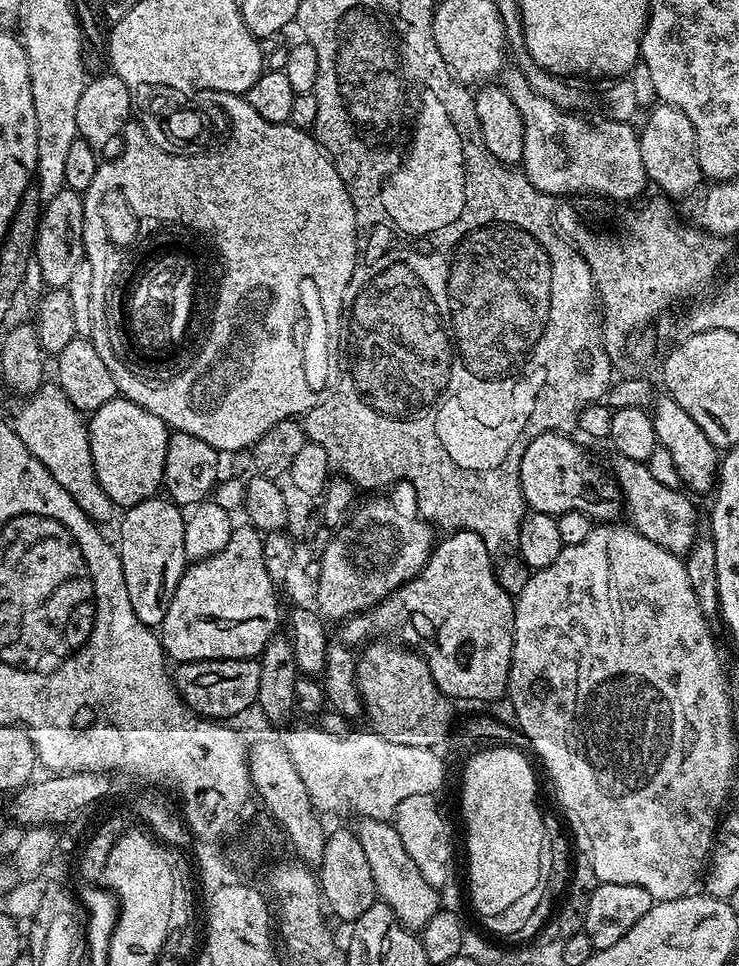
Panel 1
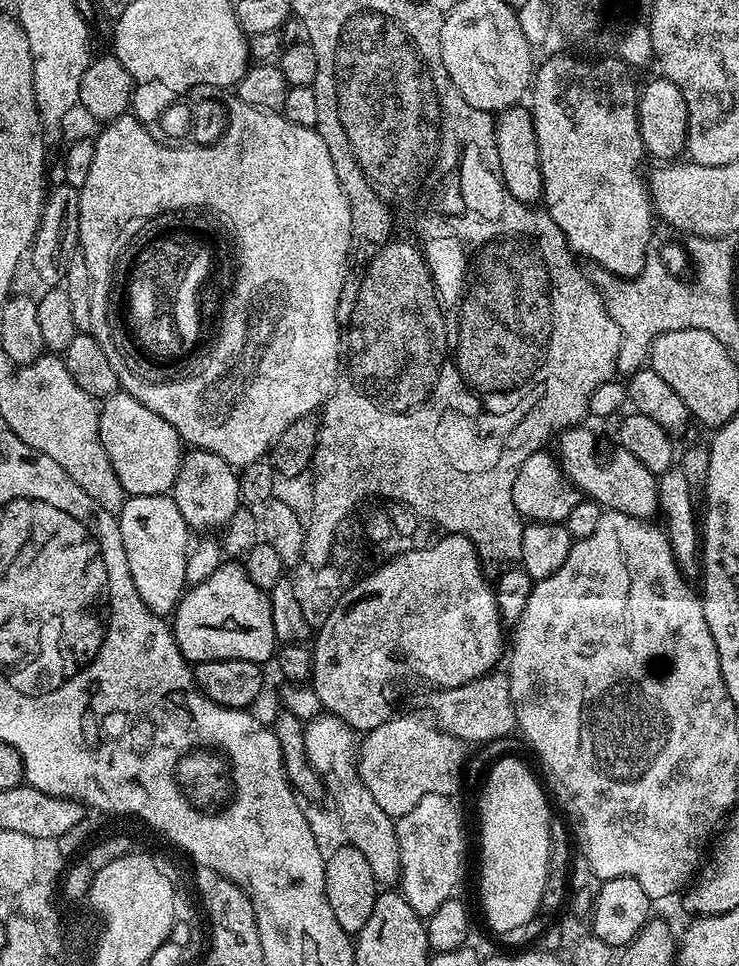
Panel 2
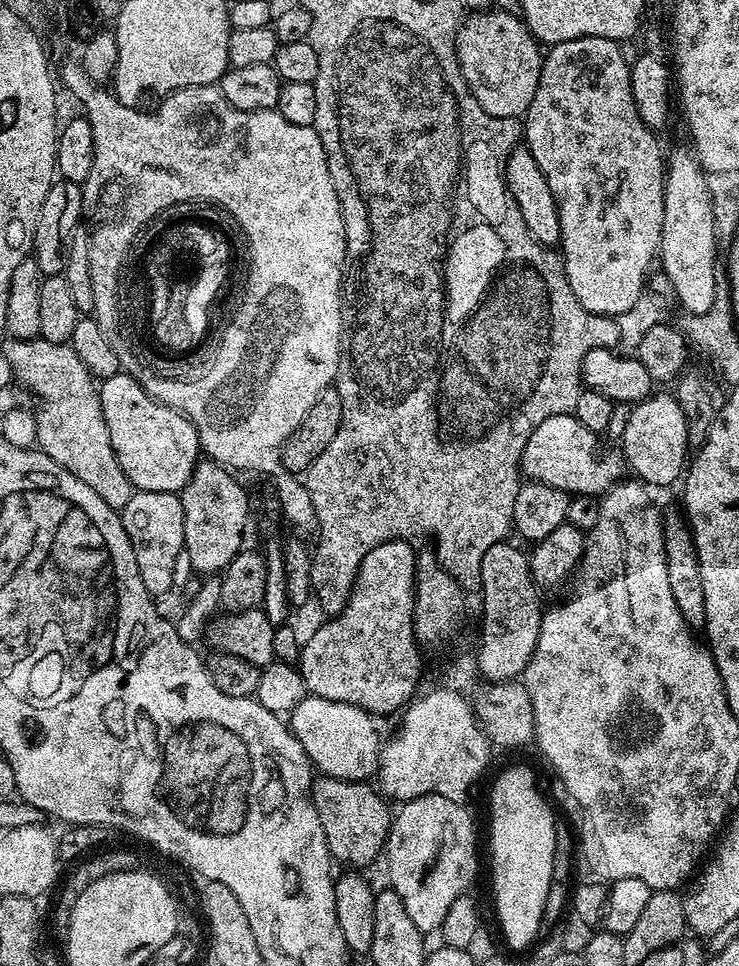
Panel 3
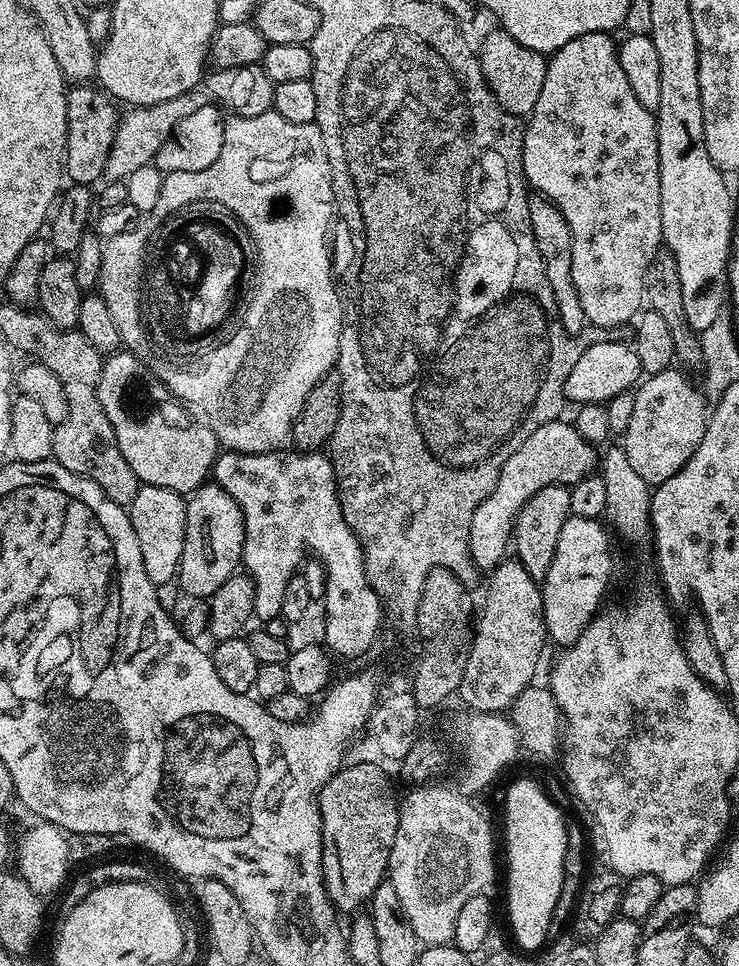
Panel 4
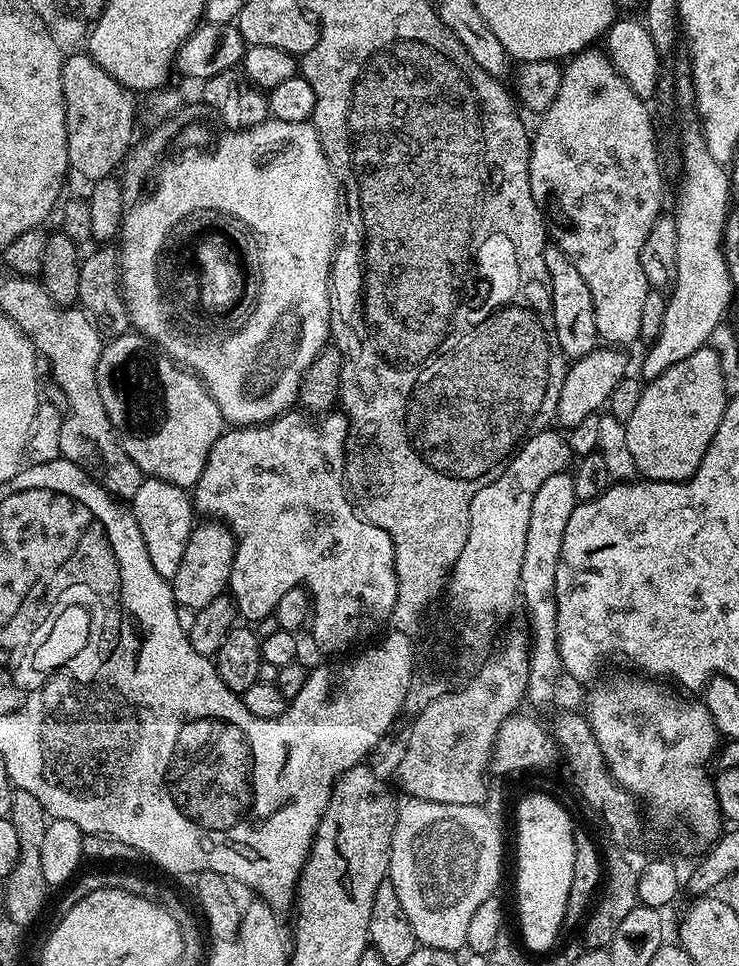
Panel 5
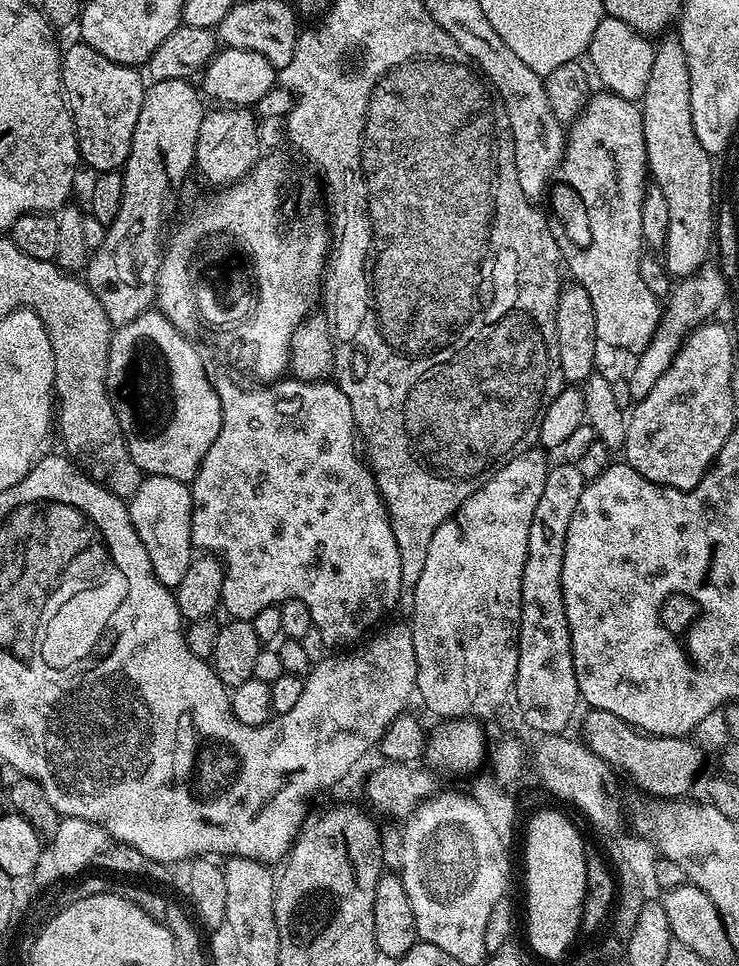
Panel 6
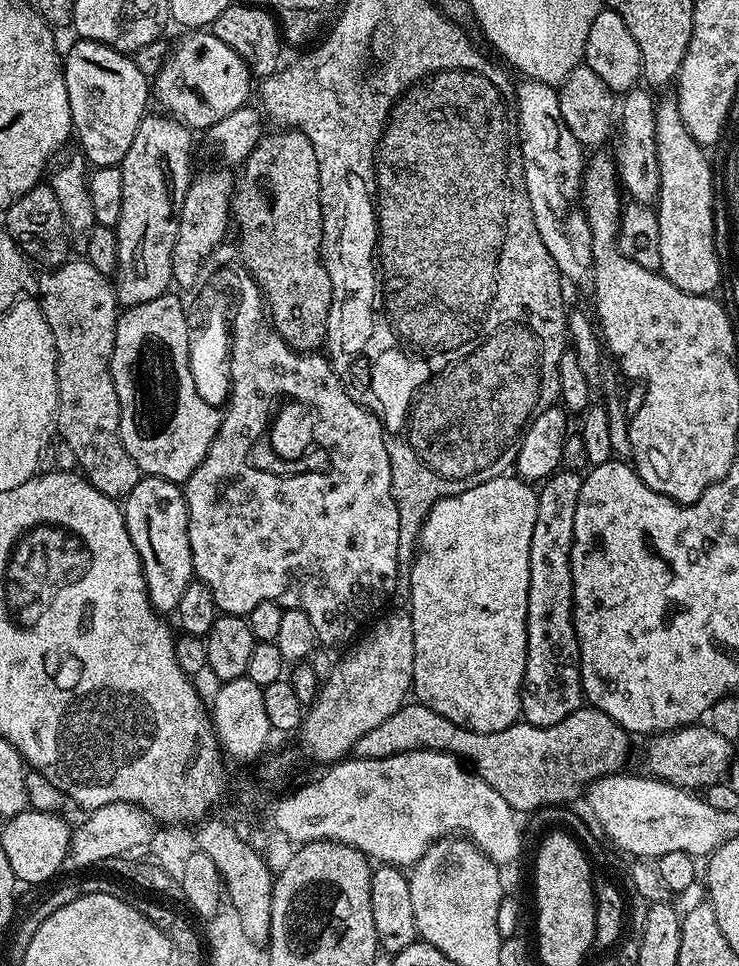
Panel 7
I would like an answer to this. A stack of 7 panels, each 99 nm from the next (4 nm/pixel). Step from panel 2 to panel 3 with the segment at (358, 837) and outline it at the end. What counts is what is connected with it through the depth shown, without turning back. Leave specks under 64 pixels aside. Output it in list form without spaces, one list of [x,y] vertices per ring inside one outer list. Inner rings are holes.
[[[311,694],[302,698],[290,713],[291,730],[298,742],[302,742],[313,769],[329,780],[345,782],[364,782],[377,775],[382,739],[376,720],[365,708]]]

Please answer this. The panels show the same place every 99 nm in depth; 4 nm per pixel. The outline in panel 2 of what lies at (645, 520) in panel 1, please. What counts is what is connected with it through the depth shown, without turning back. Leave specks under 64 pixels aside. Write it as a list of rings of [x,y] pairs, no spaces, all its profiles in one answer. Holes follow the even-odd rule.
[[[584,427],[565,428],[558,436],[558,463],[576,491],[610,512],[630,514],[639,520],[648,520],[652,515],[655,517],[658,512],[657,473],[646,470],[646,466],[642,466],[642,462],[638,462],[638,458],[625,448],[613,446],[609,452],[599,452],[595,448],[595,434]]]

